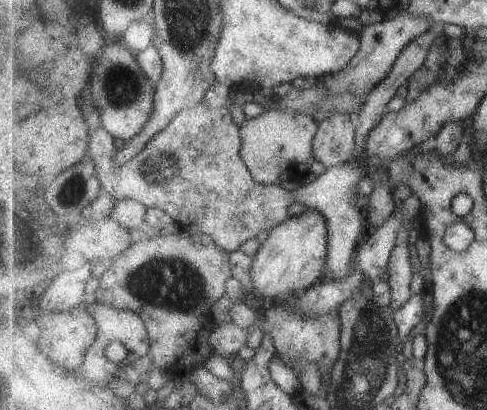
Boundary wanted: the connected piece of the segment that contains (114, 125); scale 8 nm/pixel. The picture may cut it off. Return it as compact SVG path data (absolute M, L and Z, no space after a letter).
M109 40L108 45L93 65L91 99L100 112L103 128L124 142L134 139L147 124L155 110L155 83L144 73L132 49L122 41Z

